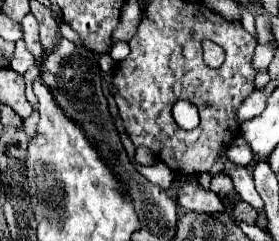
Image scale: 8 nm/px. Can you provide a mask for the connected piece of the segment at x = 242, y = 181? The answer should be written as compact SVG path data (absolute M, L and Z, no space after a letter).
M241 166L239 170L235 170L235 174L229 174L229 176L233 178L235 190L237 190L237 194L241 196L241 200L245 200L247 204L255 206L257 212L261 212L261 210L263 210L263 200L261 200L261 196L259 196L257 190L255 190L255 182L253 182L251 172Z

